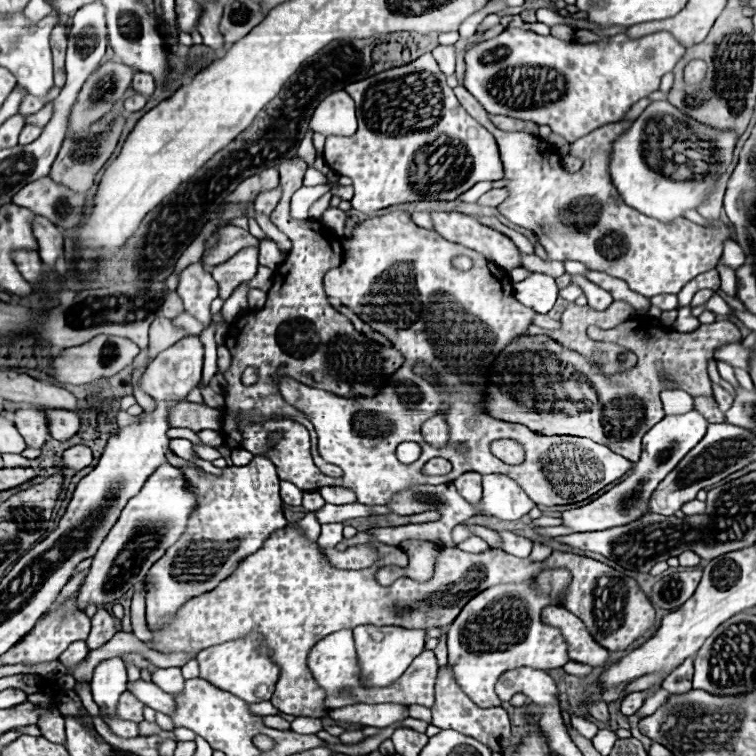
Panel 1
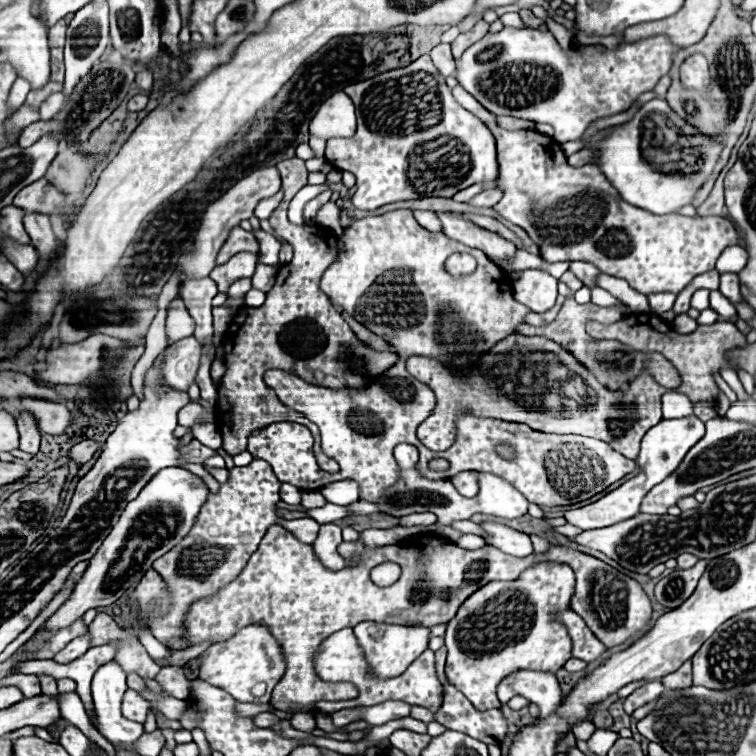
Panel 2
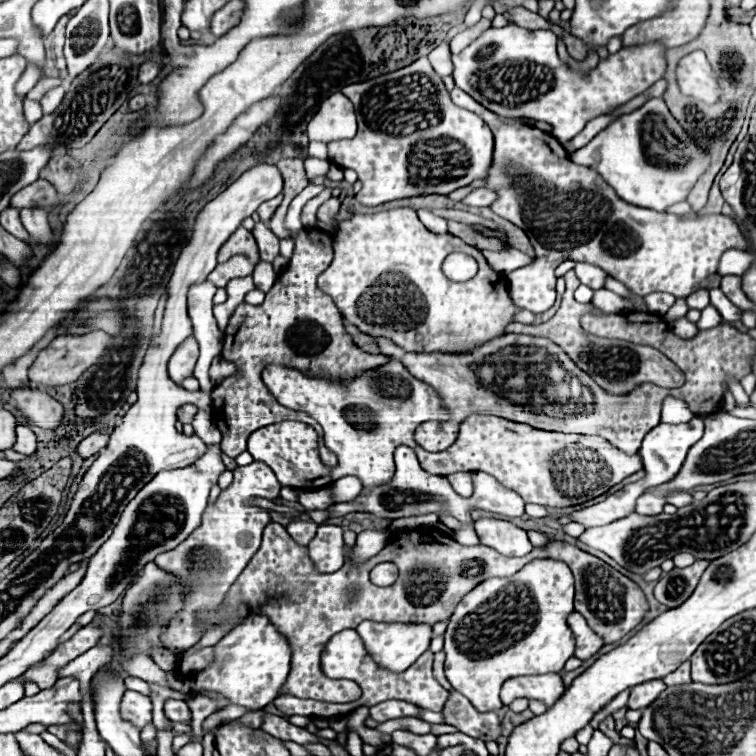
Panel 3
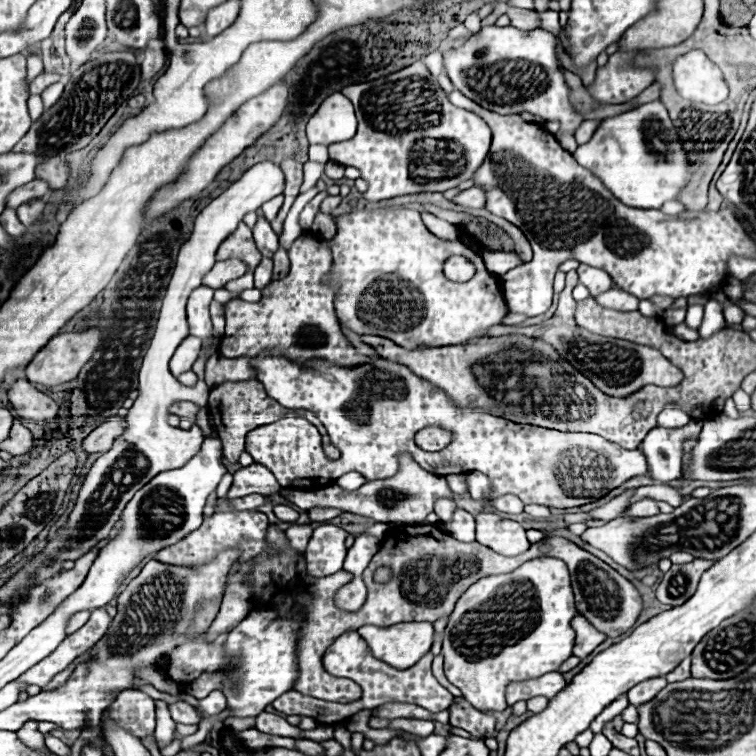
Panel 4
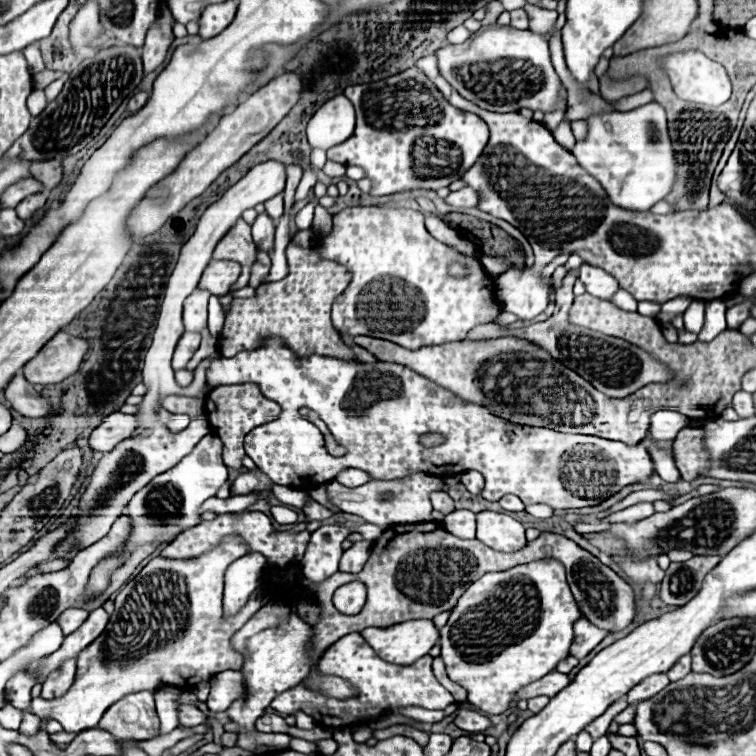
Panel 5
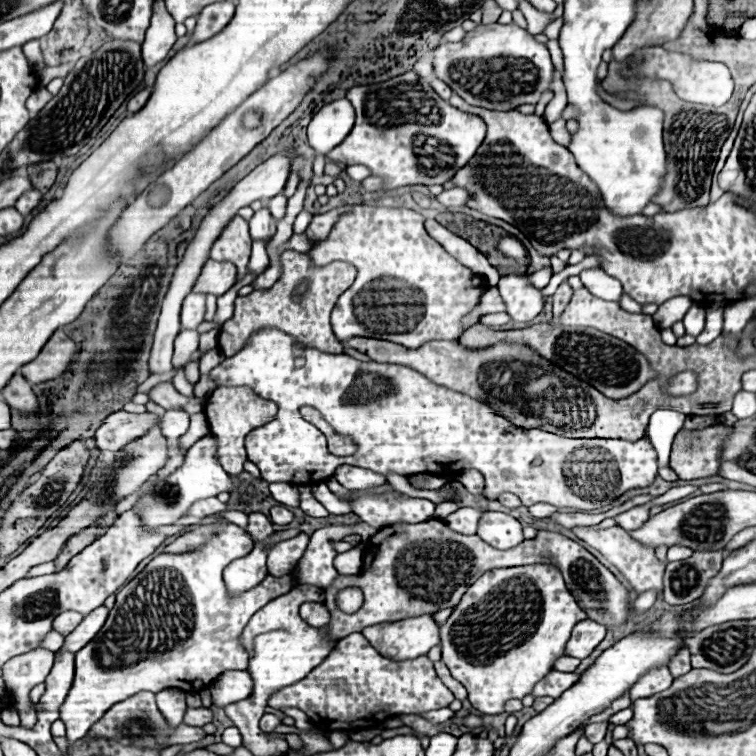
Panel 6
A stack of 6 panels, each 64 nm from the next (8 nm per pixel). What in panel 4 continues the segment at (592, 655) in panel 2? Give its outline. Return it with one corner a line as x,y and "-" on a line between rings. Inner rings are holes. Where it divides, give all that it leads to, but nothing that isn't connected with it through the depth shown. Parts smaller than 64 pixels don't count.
574,616
572,620
572,628
576,632
576,646
574,646
574,656
578,658
586,658
588,654
594,652
596,646
600,646
606,636
602,632
598,632
584,616

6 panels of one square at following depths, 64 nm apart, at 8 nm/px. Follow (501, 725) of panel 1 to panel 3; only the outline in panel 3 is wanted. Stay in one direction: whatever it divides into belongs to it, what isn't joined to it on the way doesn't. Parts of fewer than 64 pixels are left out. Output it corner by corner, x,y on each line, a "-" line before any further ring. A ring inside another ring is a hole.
450,690
450,696
442,708
444,724
458,728
460,732
480,738
484,742
498,740
502,734
502,724
496,712
478,712
460,692

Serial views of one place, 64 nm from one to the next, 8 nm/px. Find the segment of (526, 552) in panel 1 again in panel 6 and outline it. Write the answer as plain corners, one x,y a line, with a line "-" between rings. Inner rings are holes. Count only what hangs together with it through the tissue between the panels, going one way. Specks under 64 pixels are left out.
484,512
478,522
478,536
498,550
510,550
522,544
522,524
504,512

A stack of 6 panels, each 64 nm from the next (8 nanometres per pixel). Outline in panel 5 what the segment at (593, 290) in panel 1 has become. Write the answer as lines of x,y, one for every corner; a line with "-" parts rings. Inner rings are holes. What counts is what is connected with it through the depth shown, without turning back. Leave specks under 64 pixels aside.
618,290
616,294
612,294
612,298
608,298
608,302
612,302
614,306
618,306
620,310
626,310
626,312
636,312
636,306
638,306
638,300
634,300
624,290

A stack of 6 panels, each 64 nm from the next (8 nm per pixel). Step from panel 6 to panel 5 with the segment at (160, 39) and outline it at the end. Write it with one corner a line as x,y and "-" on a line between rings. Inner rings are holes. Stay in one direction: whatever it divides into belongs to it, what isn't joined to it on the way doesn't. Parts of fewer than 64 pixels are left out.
158,10
156,24
150,28
146,36
146,44
142,46
142,60
144,60
144,72
154,72
168,54
168,48
172,44
172,16
170,10

